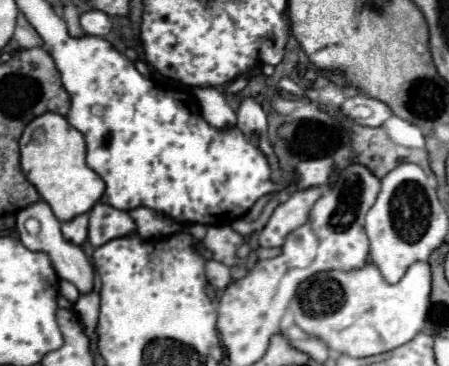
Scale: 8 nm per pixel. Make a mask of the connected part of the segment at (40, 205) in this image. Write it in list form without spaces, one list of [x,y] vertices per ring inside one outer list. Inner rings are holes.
[[[38,201],[38,203],[34,203],[34,205],[30,205],[30,207],[22,209],[22,211],[18,211],[18,215],[16,215],[16,229],[18,229],[18,233],[20,233],[20,241],[22,241],[28,249],[48,253],[48,257],[50,257],[50,261],[52,261],[52,265],[54,265],[54,269],[56,269],[56,273],[58,273],[60,279],[66,279],[66,281],[74,283],[80,293],[86,293],[86,291],[92,289],[92,279],[94,279],[94,275],[92,275],[92,265],[90,265],[90,261],[86,259],[84,251],[82,251],[78,245],[74,245],[74,243],[70,243],[70,241],[66,241],[66,239],[62,237],[62,233],[60,233],[60,221],[56,219],[56,215],[52,213],[52,209],[50,209],[50,205],[48,205],[46,201]],[[28,217],[36,217],[36,219],[40,221],[40,227],[42,227],[40,233],[34,235],[34,237],[24,231],[24,221],[26,221]]]

